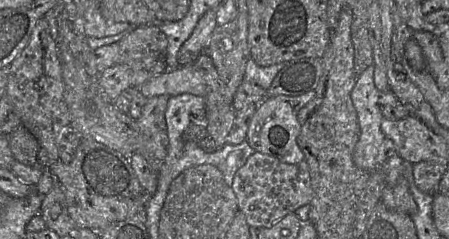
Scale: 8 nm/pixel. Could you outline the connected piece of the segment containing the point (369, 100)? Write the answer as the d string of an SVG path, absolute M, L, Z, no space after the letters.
M370 65L360 75L357 76L356 84L351 91L351 100L357 112L360 127L360 137L353 151L354 164L364 171L373 172L379 170L383 159L384 133L381 130L383 120L382 108L386 105L396 105L399 101L391 91L380 91L374 84L374 65Z

